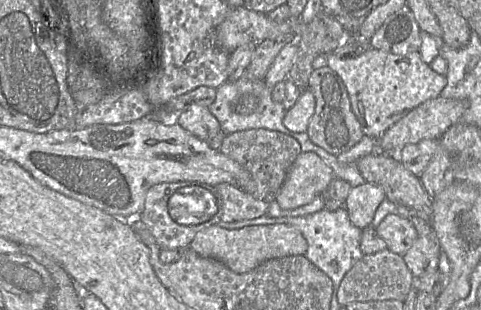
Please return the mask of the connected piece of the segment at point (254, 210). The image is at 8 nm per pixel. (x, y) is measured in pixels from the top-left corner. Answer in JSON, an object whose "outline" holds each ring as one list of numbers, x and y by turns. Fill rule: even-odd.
{"outline":[[220,183,215,190,222,201,222,221,231,223,267,214,269,203,254,198,235,185]]}

